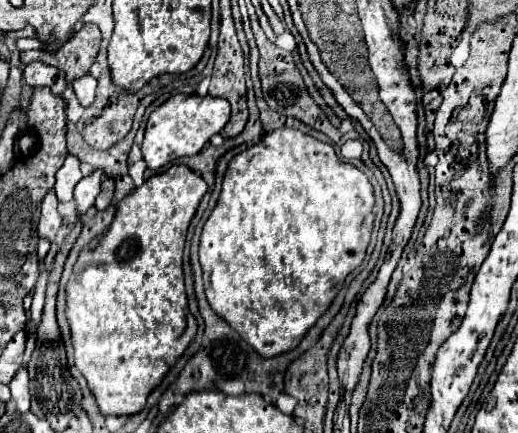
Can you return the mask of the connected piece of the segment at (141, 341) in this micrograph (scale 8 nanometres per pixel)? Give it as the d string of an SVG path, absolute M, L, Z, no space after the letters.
M173 165L169 167L165 173L153 175L151 179L147 179L141 187L133 189L119 205L117 205L117 213L111 221L111 225L103 233L103 239L97 238L94 242L81 249L79 259L73 267L73 275L67 283L67 307L65 307L65 315L71 327L71 343L73 343L73 351L75 351L75 367L81 371L81 375L87 379L87 385L91 389L91 393L95 395L97 407L103 415L135 415L145 407L147 395L161 383L163 375L175 365L175 361L183 355L183 351L189 347L189 343L193 341L193 337L181 337L185 327L187 327L187 295L185 295L185 285L183 285L183 269L181 269L181 257L183 257L183 245L185 245L185 235L187 235L187 227L189 221L193 219L201 197L207 193L207 183L193 173L189 167L185 165Z

